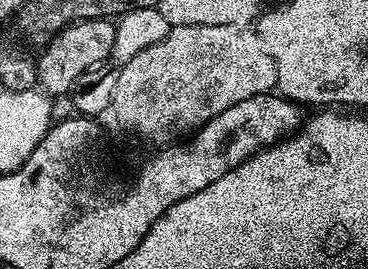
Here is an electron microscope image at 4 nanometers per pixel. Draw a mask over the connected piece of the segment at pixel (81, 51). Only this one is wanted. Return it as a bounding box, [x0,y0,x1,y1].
[36,19,116,95]

